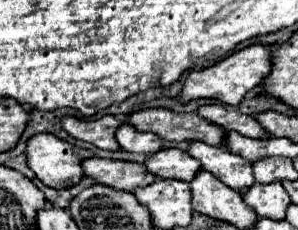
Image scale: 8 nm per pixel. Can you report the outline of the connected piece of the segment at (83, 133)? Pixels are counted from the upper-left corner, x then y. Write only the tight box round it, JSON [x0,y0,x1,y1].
[62,115,122,151]

